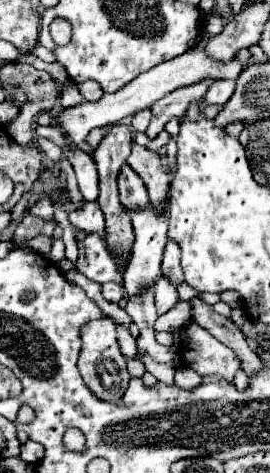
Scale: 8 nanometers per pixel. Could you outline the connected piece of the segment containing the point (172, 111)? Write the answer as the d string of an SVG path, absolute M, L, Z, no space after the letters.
M201 80L197 84L177 88L171 94L167 94L165 98L157 100L151 106L153 118L151 118L151 124L145 134L149 134L149 138L155 138L173 116L181 118L185 114L185 108L189 108L189 104L193 104L193 100L203 100L205 92L209 90L209 84L213 84L213 82L215 80Z

